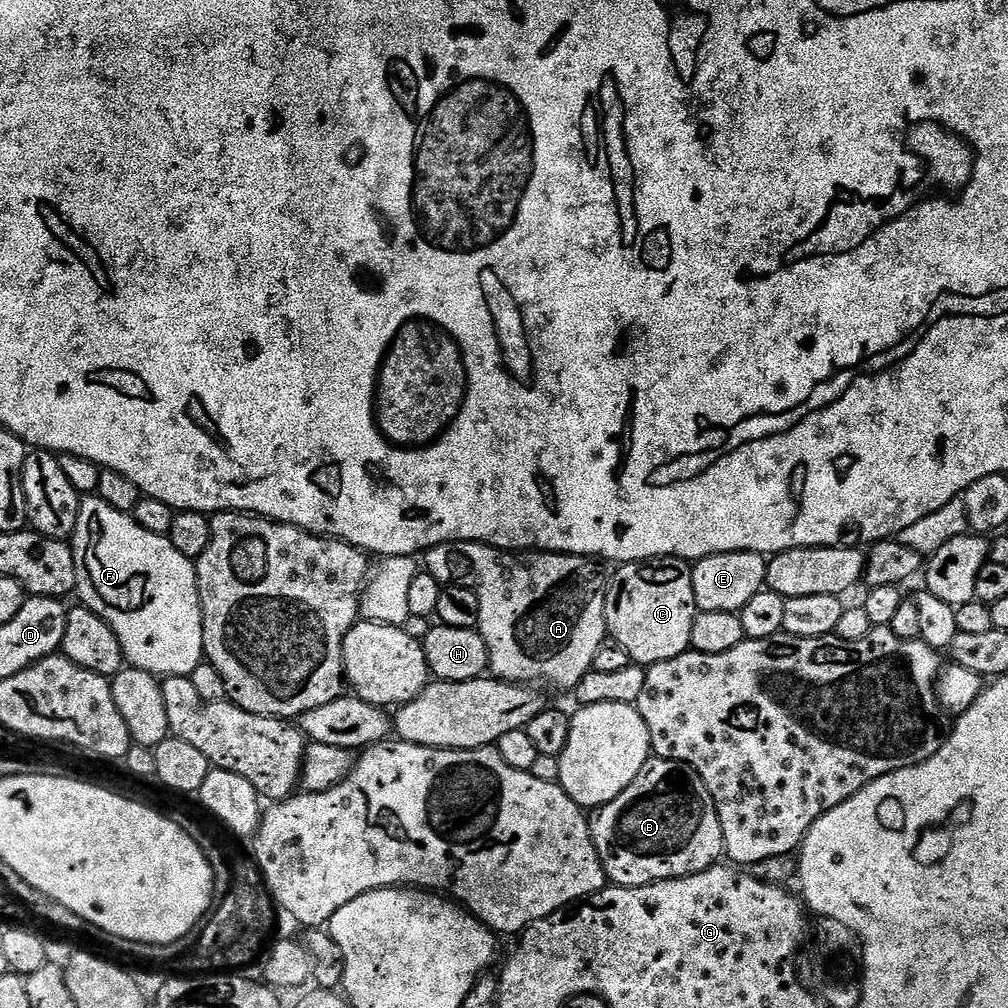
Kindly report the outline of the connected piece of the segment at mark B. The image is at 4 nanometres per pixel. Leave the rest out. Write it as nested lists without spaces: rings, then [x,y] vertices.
[[[649,758],[638,778],[618,798],[602,805],[590,823],[605,877],[621,888],[698,874],[725,855],[722,822],[706,782],[693,768],[677,760]]]

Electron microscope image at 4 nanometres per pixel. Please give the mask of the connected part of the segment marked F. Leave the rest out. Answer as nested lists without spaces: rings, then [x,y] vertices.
[[[88,494],[80,501],[78,522],[72,531],[70,543],[74,566],[76,567],[75,595],[80,596],[79,603],[83,607],[88,608],[94,614],[98,614],[98,618],[105,620],[110,626],[110,630],[114,630],[114,634],[118,634],[118,642],[122,642],[125,661],[131,667],[146,670],[157,678],[163,678],[165,676],[191,676],[194,666],[205,663],[202,610],[200,609],[200,591],[196,581],[196,565],[182,554],[178,554],[178,550],[174,550],[174,546],[168,541],[167,536],[150,534],[150,530],[142,530],[142,526],[138,526],[138,522],[134,522],[129,513],[114,510],[114,506],[106,506],[106,502],[102,502],[99,496]]]

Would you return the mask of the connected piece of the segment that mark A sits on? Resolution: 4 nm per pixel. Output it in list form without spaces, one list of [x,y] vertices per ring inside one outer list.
[[[451,540],[445,544],[439,544],[428,549],[422,556],[423,567],[441,582],[463,582],[475,588],[478,594],[478,631],[480,637],[486,642],[488,647],[488,667],[491,675],[497,680],[509,682],[540,682],[545,680],[548,684],[557,684],[560,688],[575,689],[584,675],[592,671],[594,653],[598,651],[598,646],[608,636],[606,626],[606,614],[604,613],[604,599],[608,589],[605,565],[599,559],[590,556],[570,556],[562,552],[538,552],[529,550],[526,552],[506,552],[502,548],[492,548],[488,544],[478,544],[475,540]]]

